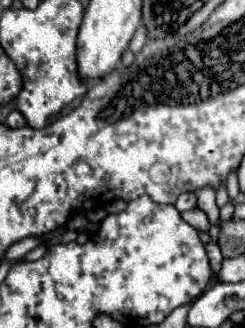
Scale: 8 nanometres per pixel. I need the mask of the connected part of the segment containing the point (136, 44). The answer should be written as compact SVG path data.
M139 27L137 29L137 33L135 33L135 37L131 39L131 45L129 45L129 49L137 55L141 49L143 49L143 45L147 43L147 35L145 35L145 27Z

